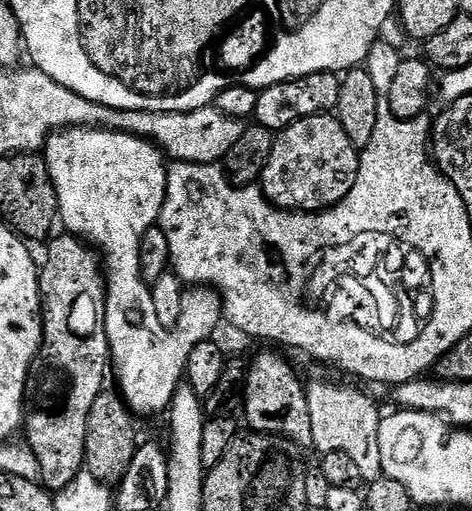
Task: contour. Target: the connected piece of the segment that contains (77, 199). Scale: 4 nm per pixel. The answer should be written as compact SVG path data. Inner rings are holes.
M61 129L47 138L41 156L53 179L59 204L59 221L66 232L86 238L101 254L107 283L107 307L103 322L107 328L107 347L113 373L119 376L118 392L135 415L170 410L173 395L187 371L187 345L175 345L167 337L168 326L157 319L151 286L141 275L141 239L147 229L156 228L159 212L165 203L167 166L165 154L158 145L143 137L119 133L115 129Z

